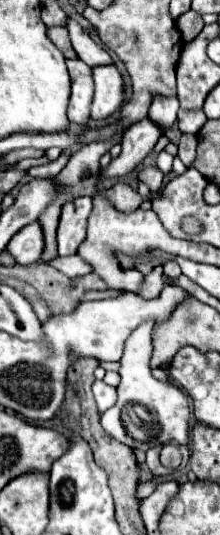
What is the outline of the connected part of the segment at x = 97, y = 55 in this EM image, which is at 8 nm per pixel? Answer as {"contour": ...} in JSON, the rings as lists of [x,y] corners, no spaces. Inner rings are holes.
{"contour":[[[68,17],[66,21],[66,29],[70,33],[70,43],[76,51],[76,55],[90,67],[102,65],[102,63],[112,63],[108,51],[104,51],[100,45],[96,45],[92,41],[92,37],[78,25],[78,21],[74,21],[72,17]]]}

